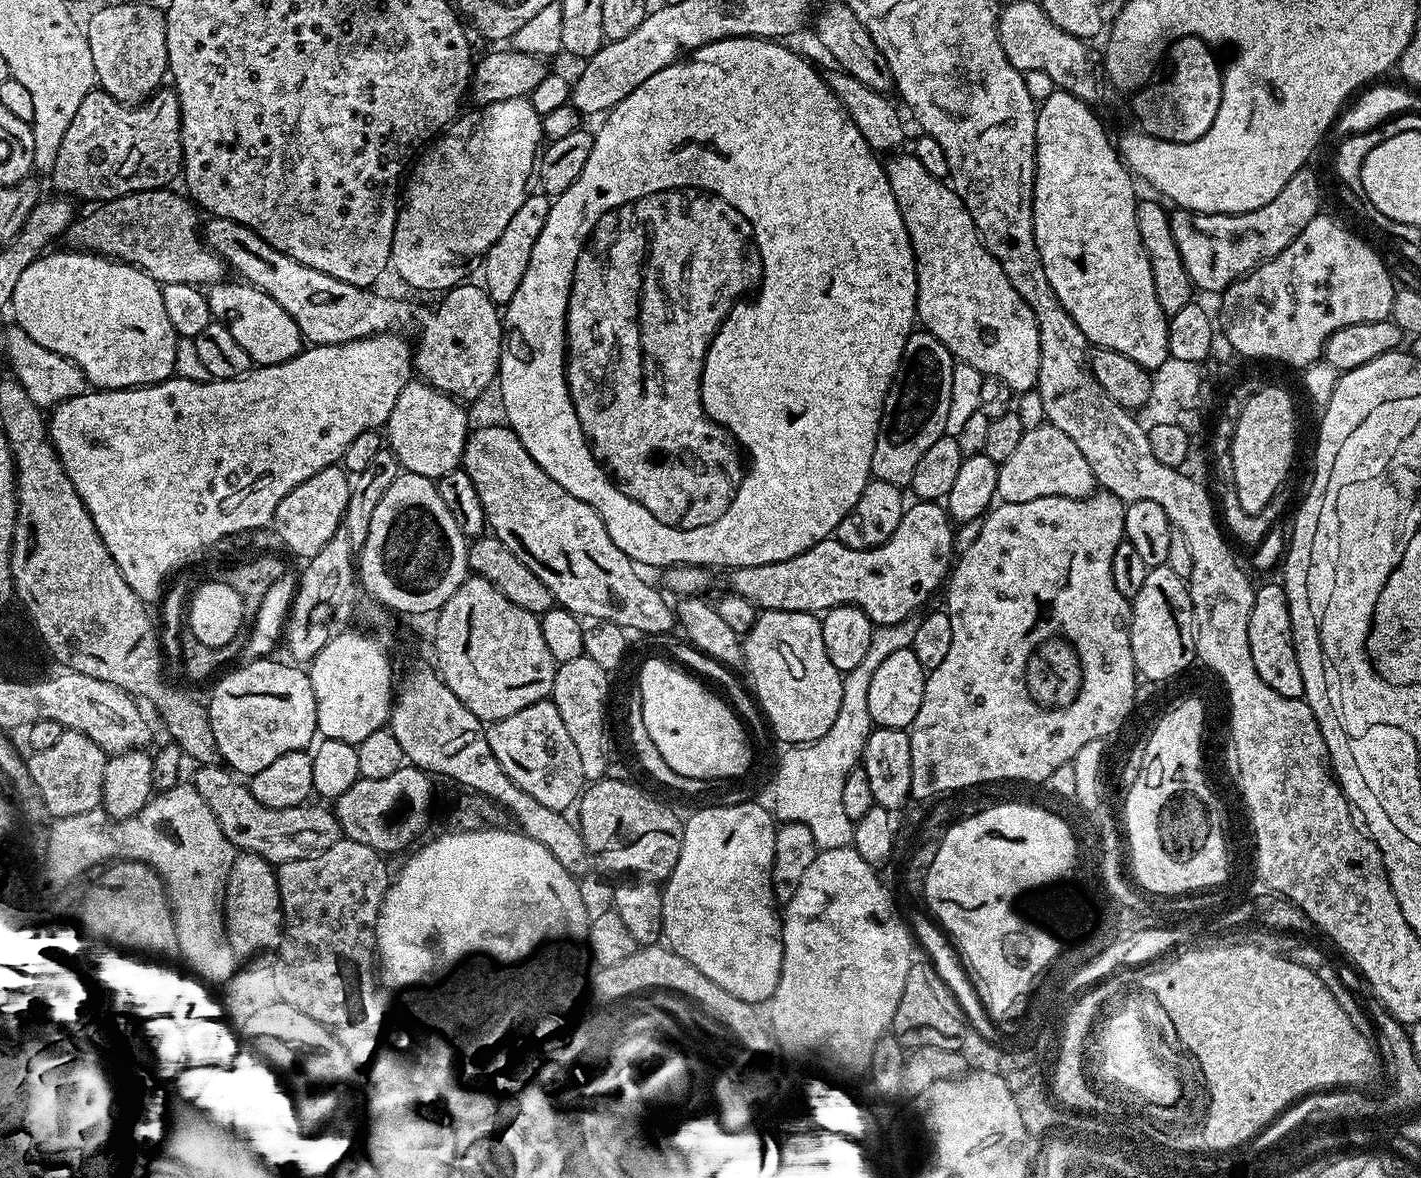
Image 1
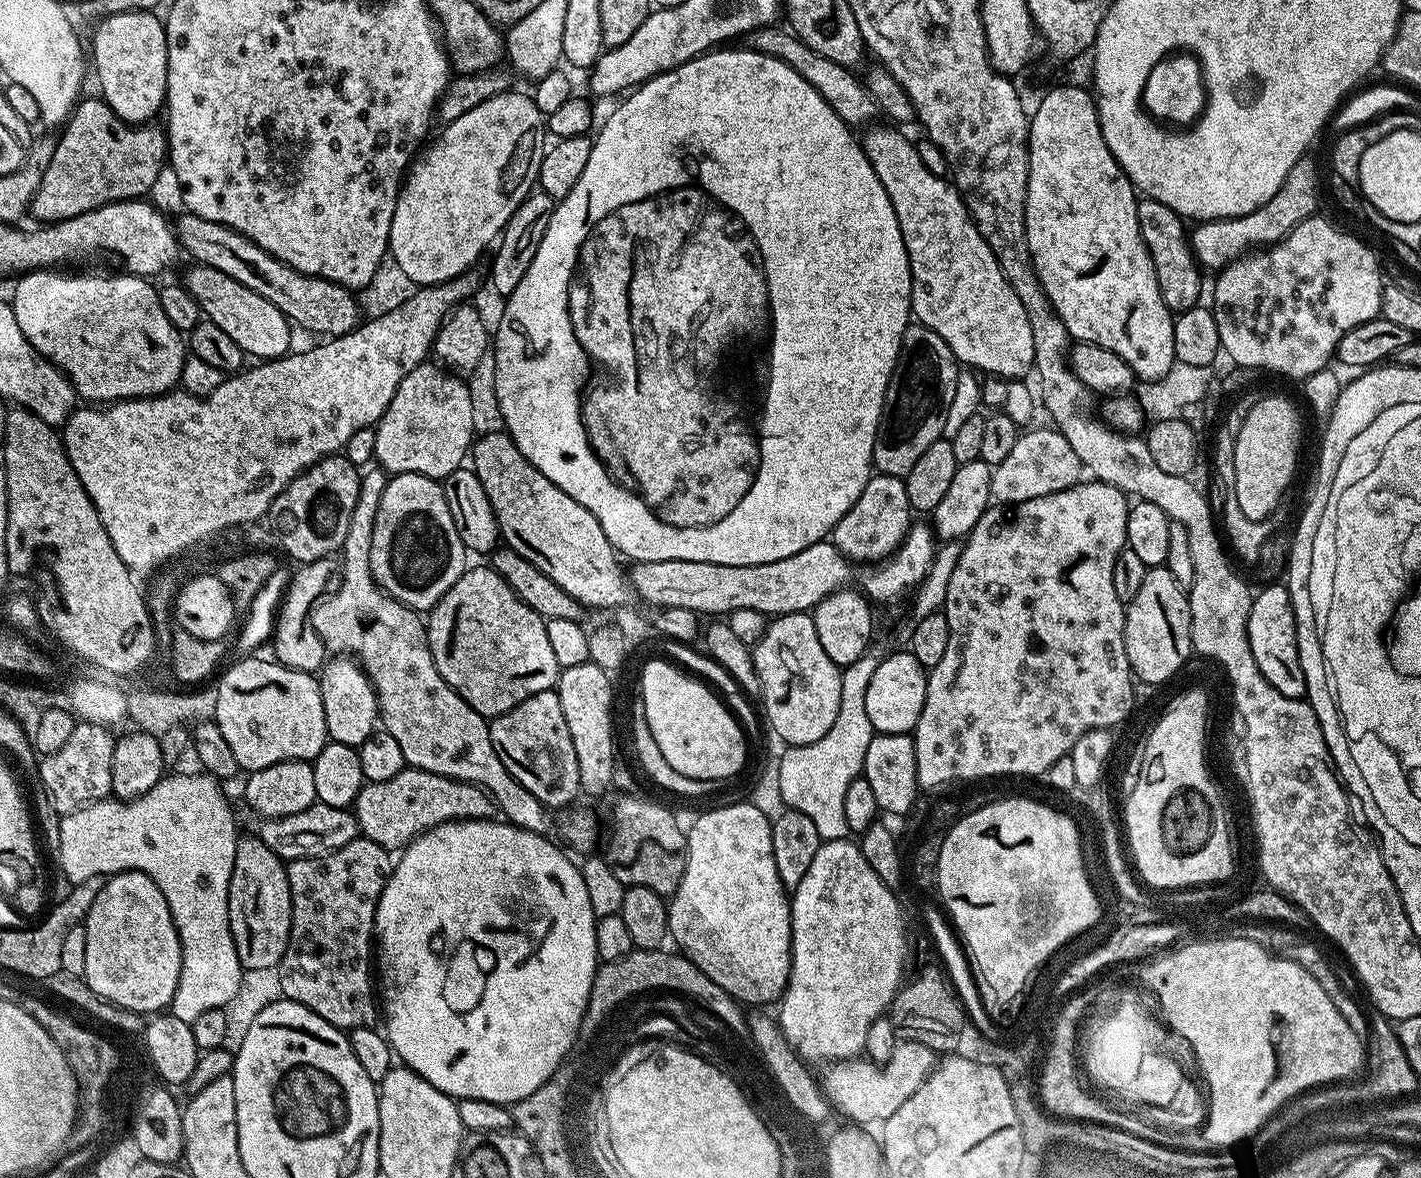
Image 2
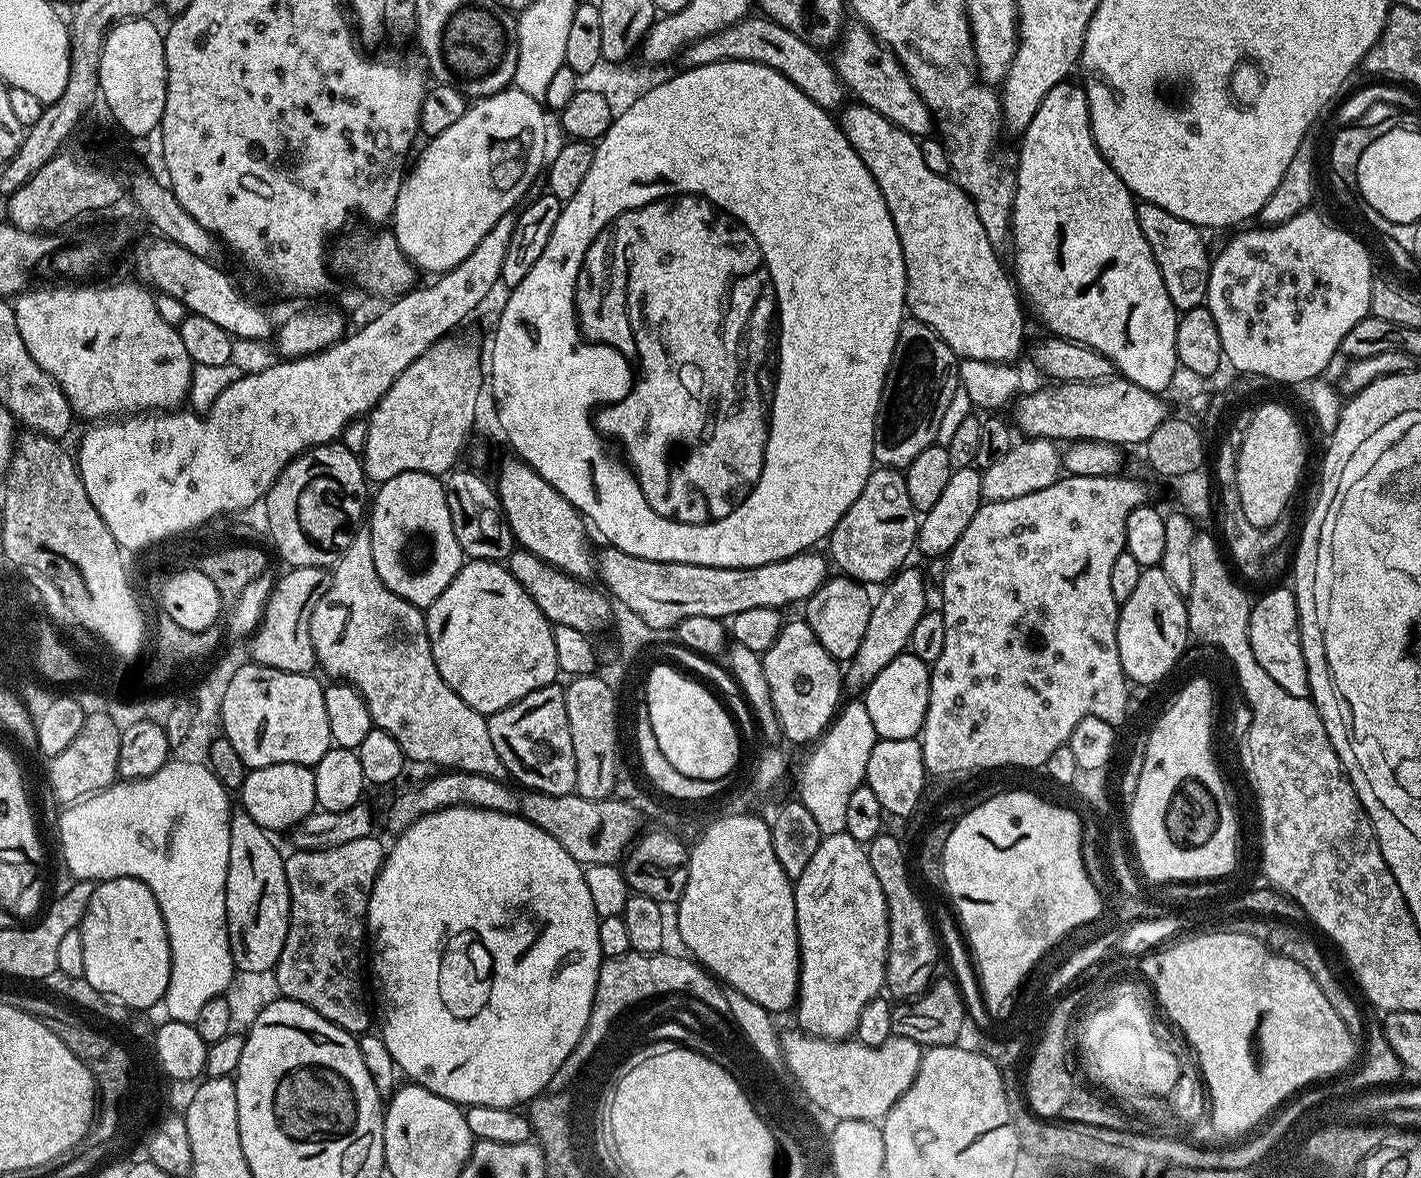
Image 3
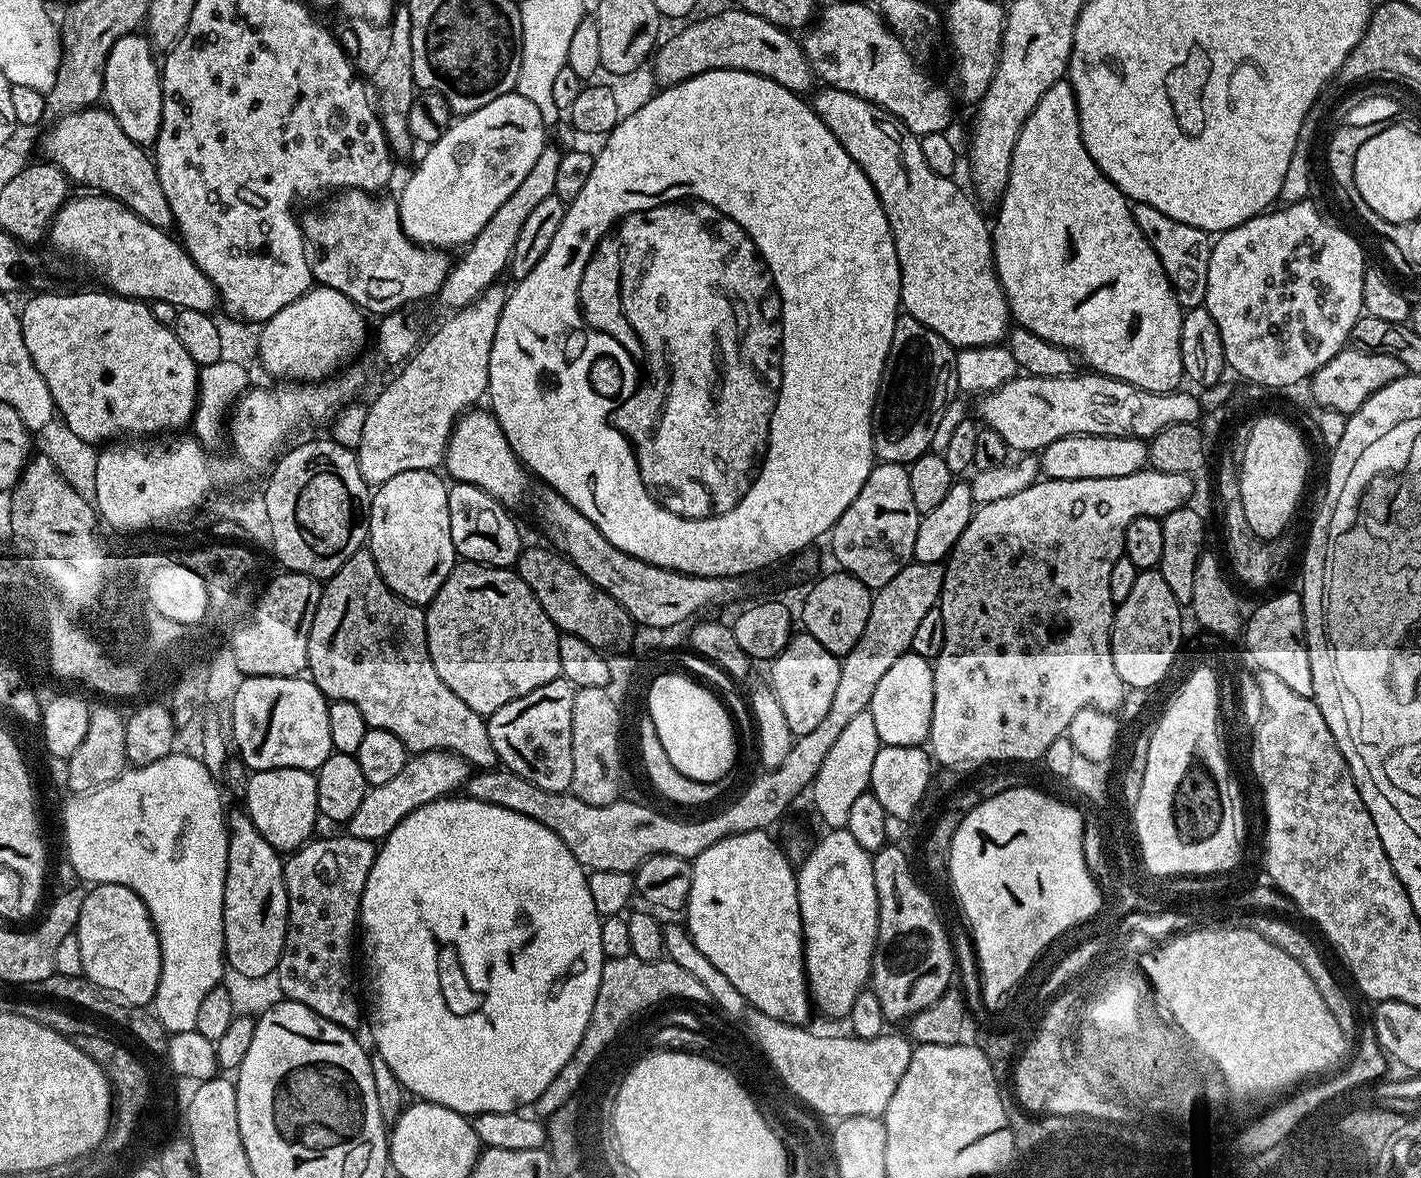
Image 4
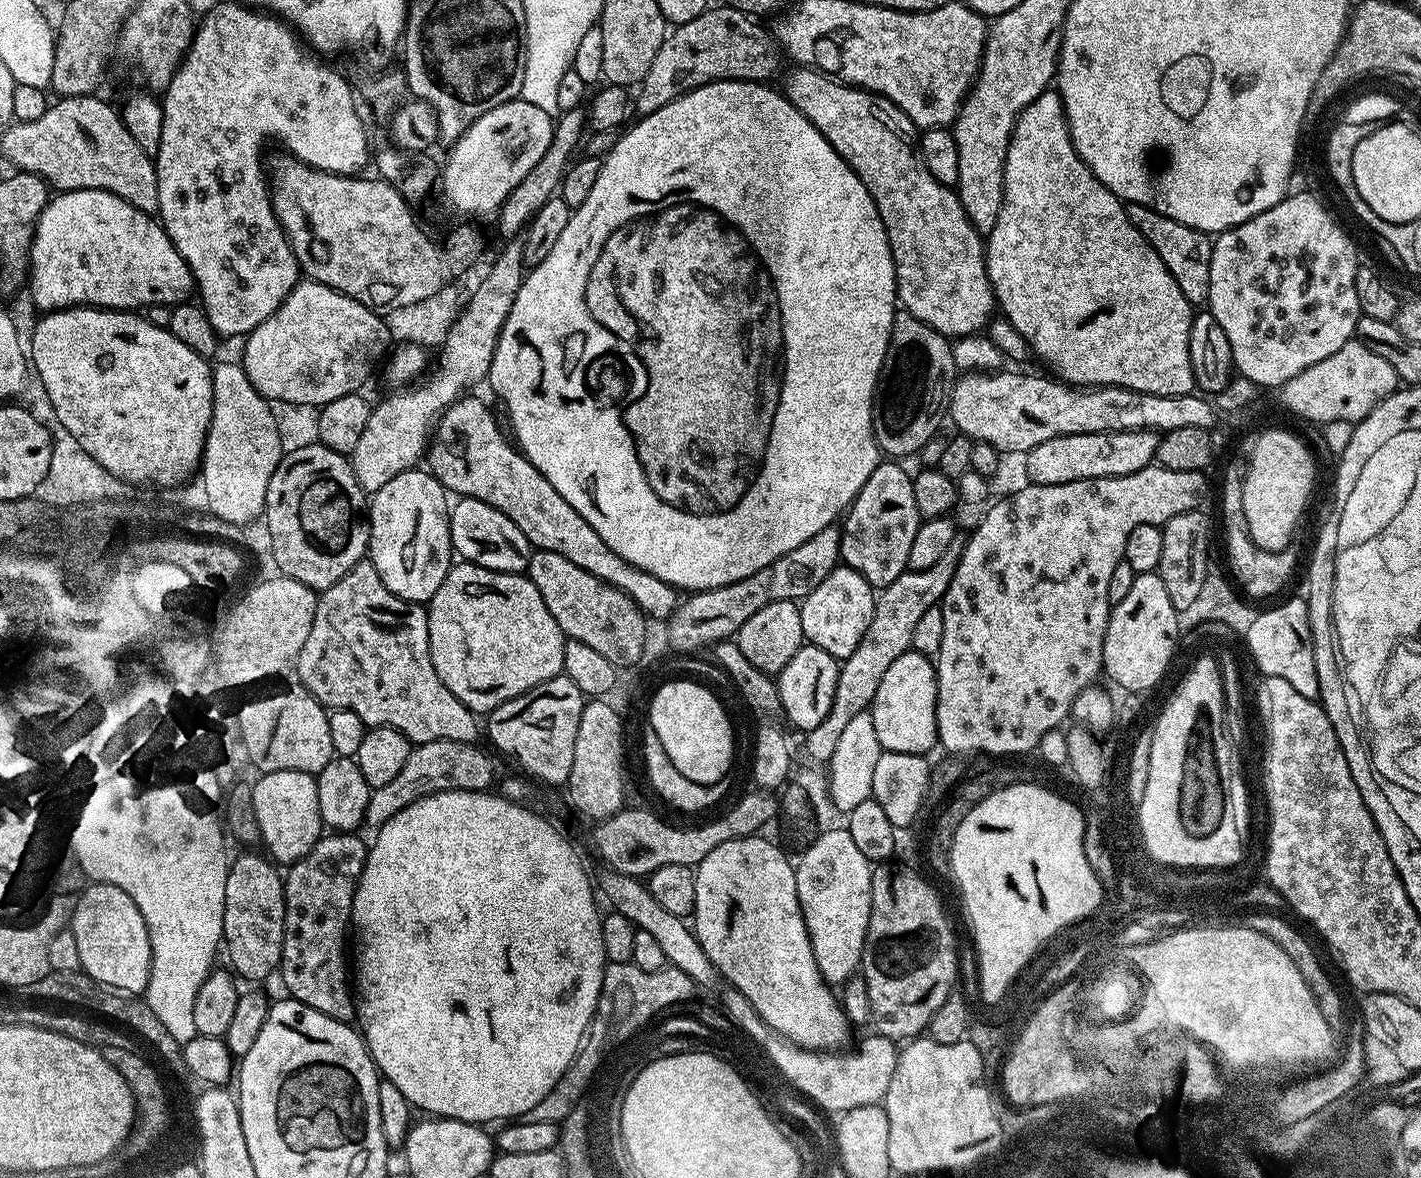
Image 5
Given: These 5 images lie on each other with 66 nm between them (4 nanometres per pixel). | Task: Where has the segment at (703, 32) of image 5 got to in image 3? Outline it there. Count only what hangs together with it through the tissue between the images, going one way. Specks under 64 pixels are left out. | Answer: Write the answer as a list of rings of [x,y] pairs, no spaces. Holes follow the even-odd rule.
[[[763,15],[754,16],[739,20],[737,24],[731,24],[729,28],[718,30],[706,38],[695,40],[691,46],[684,49],[683,63],[687,67],[697,68],[719,60],[753,60],[790,78],[790,82],[794,82],[794,86],[798,86],[798,90],[802,90],[802,94],[806,94],[806,98],[813,100],[820,108],[843,109],[846,104],[846,89],[836,72],[835,63],[829,57],[827,60],[824,57],[827,55],[821,49],[802,42],[798,34],[790,34],[790,30],[778,26]]]

